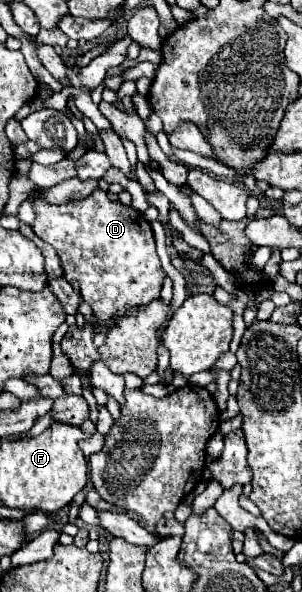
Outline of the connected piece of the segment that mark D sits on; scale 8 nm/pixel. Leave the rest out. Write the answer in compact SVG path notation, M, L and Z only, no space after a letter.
M100 188L84 200L62 206L34 202L34 210L34 234L56 248L64 278L80 284L82 300L90 304L102 322L122 316L130 306L146 304L160 296L164 270L156 254L152 228L140 212L112 202Z

